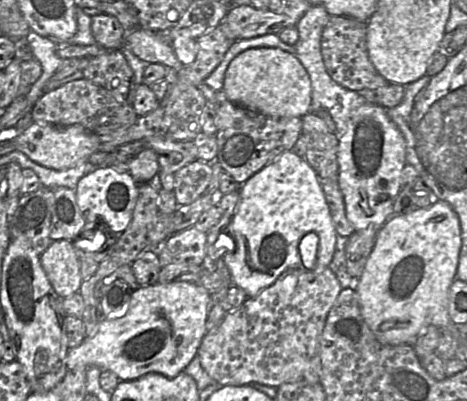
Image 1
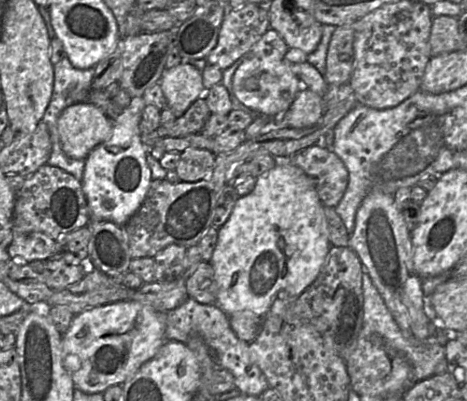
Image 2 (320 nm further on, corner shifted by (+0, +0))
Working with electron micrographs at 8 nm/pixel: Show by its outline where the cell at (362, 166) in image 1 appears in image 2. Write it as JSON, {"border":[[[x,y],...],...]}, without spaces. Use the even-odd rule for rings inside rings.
{"border":[[[371,190],[356,212],[349,247],[358,255],[403,333],[409,338],[424,340],[436,335],[436,327],[425,312],[422,278],[414,269],[410,231],[393,194]]]}

